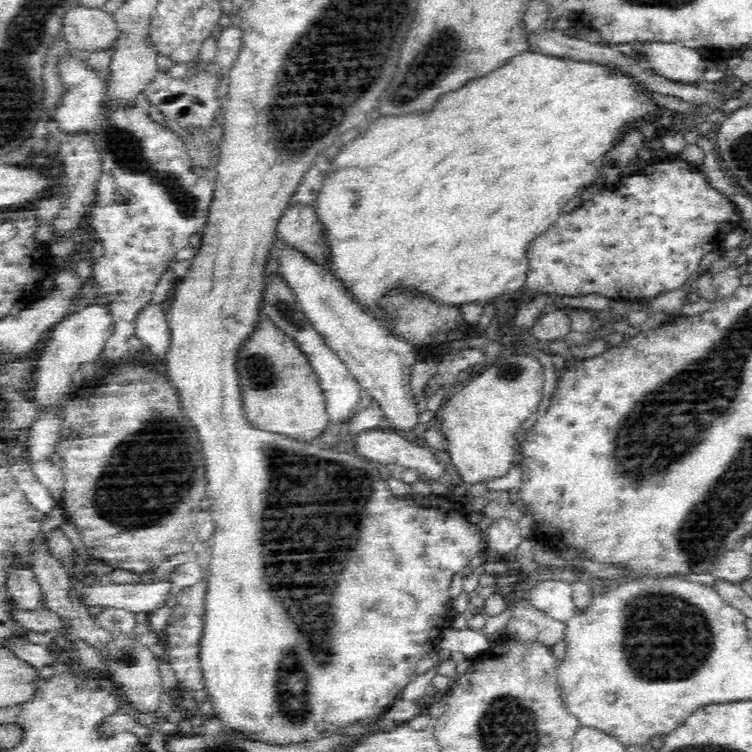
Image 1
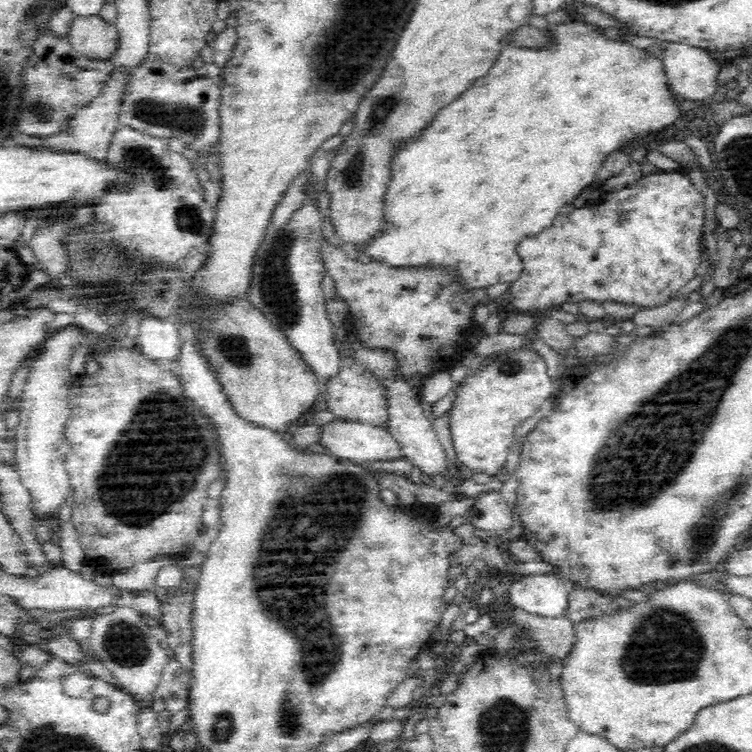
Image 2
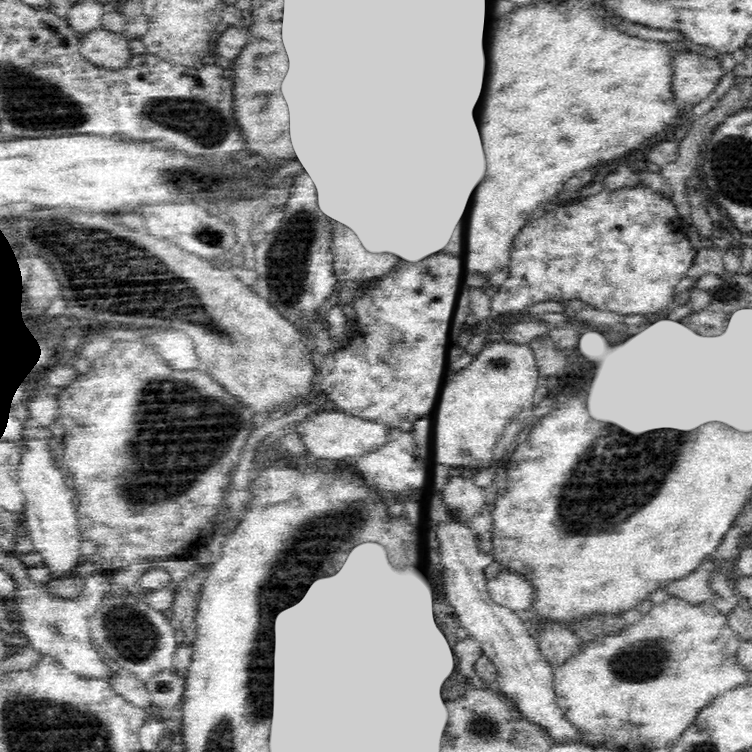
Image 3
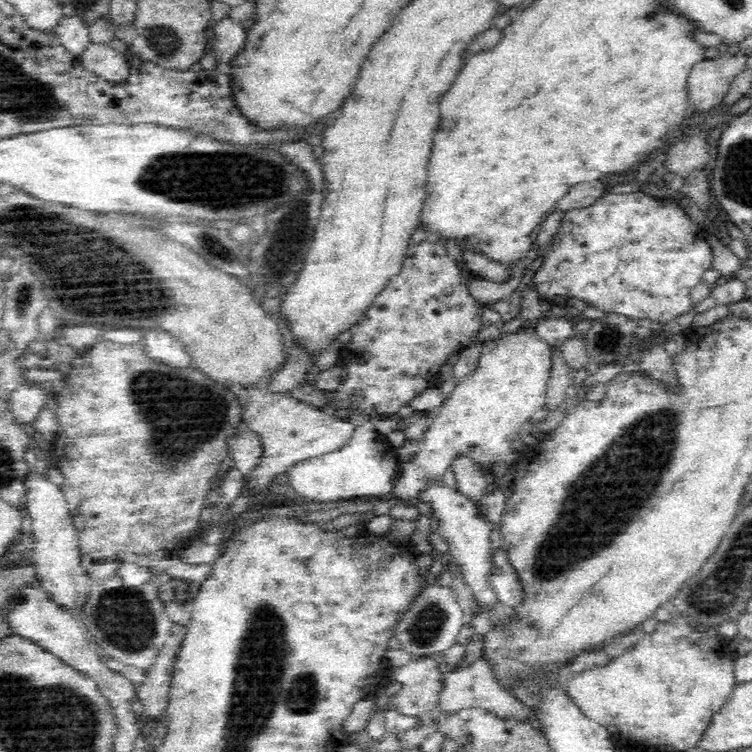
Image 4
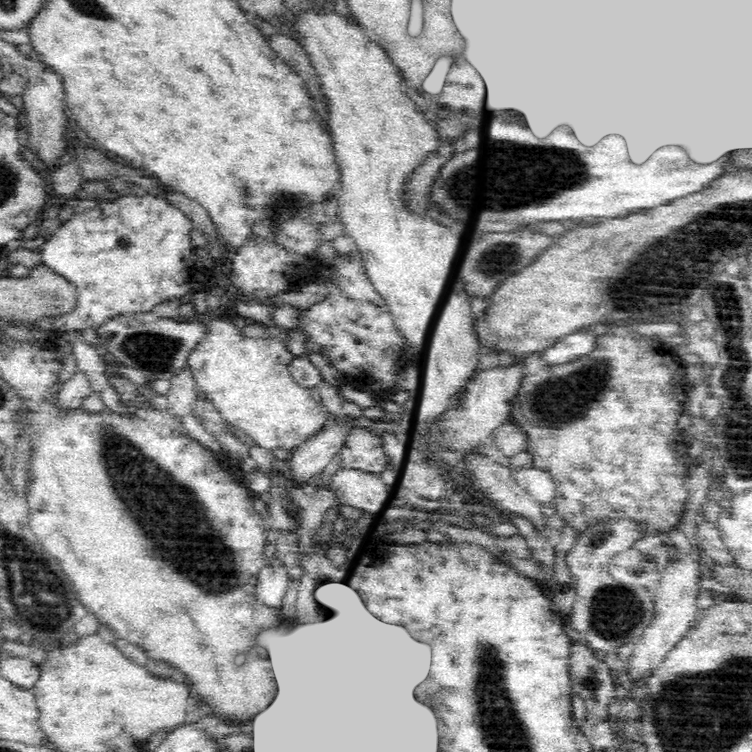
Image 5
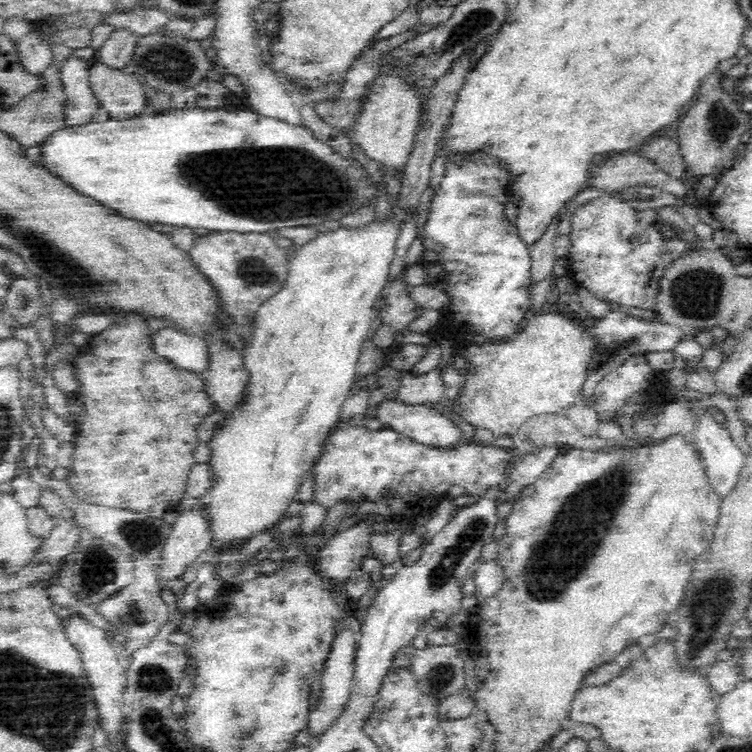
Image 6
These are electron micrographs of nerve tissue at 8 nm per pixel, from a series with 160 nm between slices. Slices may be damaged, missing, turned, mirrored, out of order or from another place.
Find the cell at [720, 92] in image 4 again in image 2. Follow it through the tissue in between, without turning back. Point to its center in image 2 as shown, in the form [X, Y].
[692, 73]

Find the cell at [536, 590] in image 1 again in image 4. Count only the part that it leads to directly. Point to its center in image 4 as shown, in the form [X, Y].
[503, 580]

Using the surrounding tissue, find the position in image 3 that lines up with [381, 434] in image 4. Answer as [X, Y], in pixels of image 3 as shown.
[399, 435]

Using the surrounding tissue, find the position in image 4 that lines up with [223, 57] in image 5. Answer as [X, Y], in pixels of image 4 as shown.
[533, 55]

